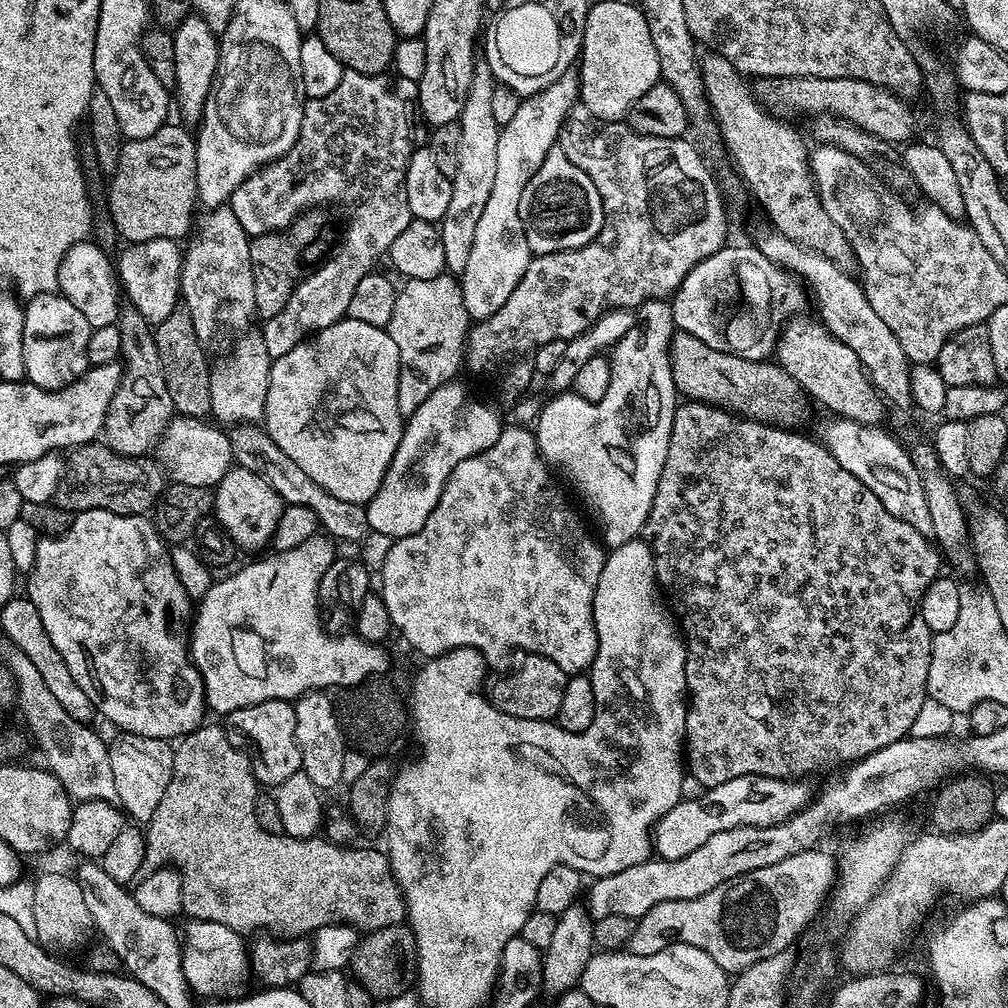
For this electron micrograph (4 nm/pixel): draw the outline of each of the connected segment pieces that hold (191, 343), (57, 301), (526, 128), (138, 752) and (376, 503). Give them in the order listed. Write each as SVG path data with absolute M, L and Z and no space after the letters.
M177 306L162 323L155 325L154 335L158 346L158 358L162 358L162 374L166 378L166 390L170 390L172 407L179 415L207 417L212 410L210 402L210 360L204 353L205 345L194 330L194 322L188 309Z
M59 291L43 292L31 297L23 305L24 325L22 326L22 358L27 383L56 392L79 380L90 365L88 343L92 327Z
M571 71L562 74L562 78L546 86L546 90L523 97L514 118L510 118L510 122L500 129L494 186L490 189L490 198L474 230L474 246L470 246L466 270L458 276L469 321L479 322L490 318L490 314L498 314L506 298L514 294L514 286L522 282L522 274L526 274L526 266L534 253L526 242L522 218L518 214L518 202L522 202L522 190L526 190L526 182L534 178L546 154L557 147L564 131L564 120L577 107L579 94L577 73Z
M129 732L117 737L116 741L108 744L116 800L128 816L129 814L133 816L133 821L147 822L152 819L154 810L158 810L158 802L162 802L162 794L166 794L166 786L170 786L173 749L165 741L142 738L138 734Z
M456 383L438 386L438 390L434 390L434 394L430 394L430 398L426 398L426 402L422 402L422 406L418 406L418 410L407 417L404 436L398 442L398 450L394 450L394 458L386 470L382 486L378 486L378 494L374 494L374 498L366 506L368 527L373 533L377 532L380 536L388 536L387 538L399 538L422 530L426 518L430 518L430 510L438 506L438 498L442 498L442 490L450 474L454 474L454 466L458 466L458 462L466 462L466 458L498 442L502 431L501 413L499 416L490 405L475 400L462 385Z

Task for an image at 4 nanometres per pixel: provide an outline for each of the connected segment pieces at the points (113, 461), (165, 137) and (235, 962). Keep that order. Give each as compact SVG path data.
M103 442L81 444L67 457L64 474L54 502L73 514L86 510L110 510L123 516L143 516L160 503L166 487L166 473L156 458L120 456Z
M165 122L161 128L154 130L154 134L150 134L150 138L125 140L122 146L122 158L118 158L118 166L115 172L111 173L110 180L112 180L112 185L108 188L108 212L112 215L113 221L111 220L111 223L114 225L119 239L128 244L146 242L150 238L170 238L171 240L180 242L193 231L194 216L192 220L192 211L198 208L198 197L196 195L196 141L193 133L189 131L187 127L181 126L179 123L176 123L177 125L172 123L173 122Z
M189 919L187 921L188 925L185 926L184 932L182 928L182 959L184 962L184 973L186 974L186 978L188 979L188 986L192 989L193 993L199 994L200 992L204 996L212 996L211 998L224 998L229 994L236 994L241 991L239 990L240 986L245 982L247 976L250 976L250 952L246 947L246 942L244 946L245 937L241 935L241 933L236 932L230 926L222 926L222 922L206 922L205 920L194 920Z

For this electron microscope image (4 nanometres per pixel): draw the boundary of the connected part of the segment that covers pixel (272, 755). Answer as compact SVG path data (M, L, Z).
M271 700L227 713L226 731L230 742L248 756L252 772L261 785L280 785L290 775L301 771L300 751L296 741L296 709L289 701Z

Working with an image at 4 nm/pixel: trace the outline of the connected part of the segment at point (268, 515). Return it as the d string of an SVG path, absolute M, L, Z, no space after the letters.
M231 467L215 486L214 515L217 522L226 530L226 534L230 534L237 549L262 547L265 549L272 541L272 535L278 527L278 520L286 505L259 471L248 468Z

